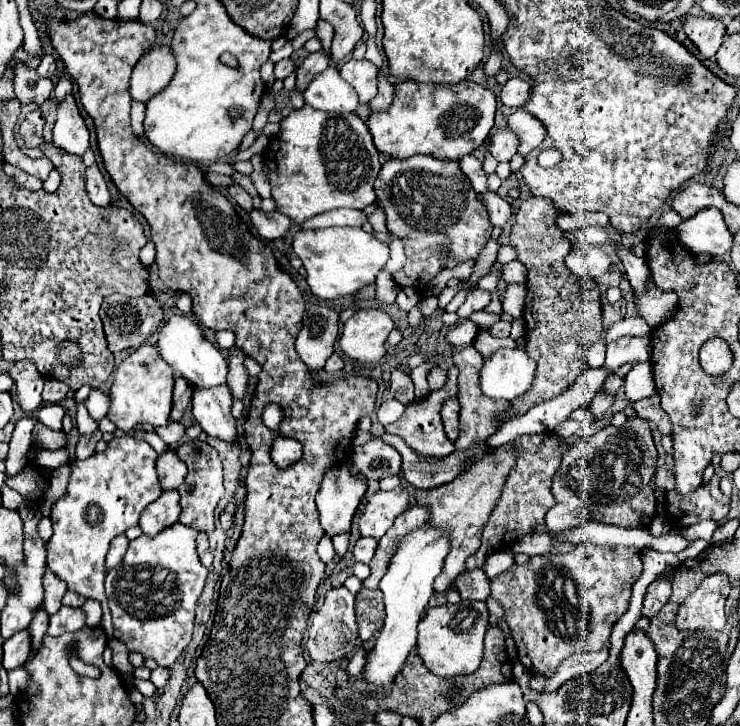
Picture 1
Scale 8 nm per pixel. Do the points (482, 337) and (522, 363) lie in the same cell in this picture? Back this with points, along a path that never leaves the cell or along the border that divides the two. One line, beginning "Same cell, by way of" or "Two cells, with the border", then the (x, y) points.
Two cells, with the border (484, 358), (491, 357), (492, 353), (497, 353), (499, 350), (502, 350), (503, 348), (517, 349), (518, 347)

